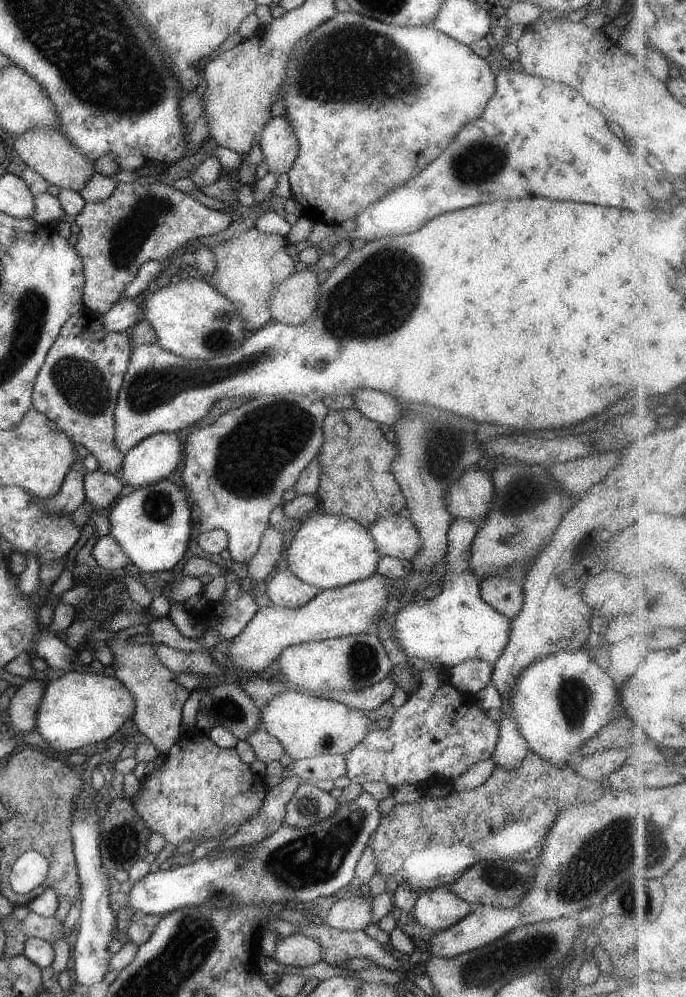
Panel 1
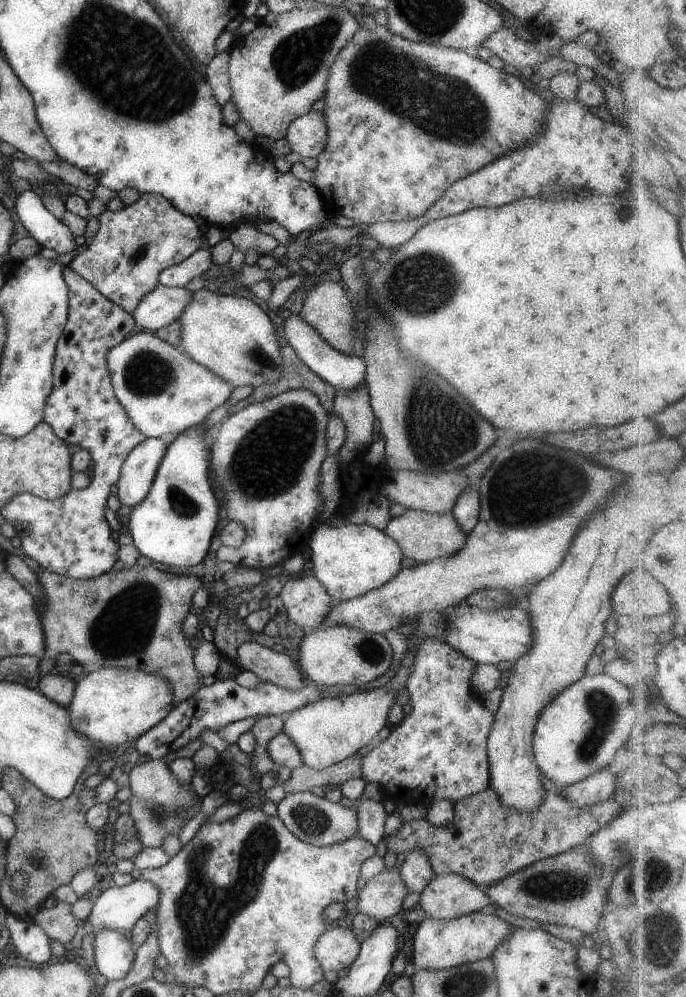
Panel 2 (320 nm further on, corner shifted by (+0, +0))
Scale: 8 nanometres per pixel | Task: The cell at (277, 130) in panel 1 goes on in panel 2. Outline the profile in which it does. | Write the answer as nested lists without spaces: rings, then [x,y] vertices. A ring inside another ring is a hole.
[[[310,111],[289,122],[284,139],[302,159],[316,158],[325,148],[326,133],[323,114]]]

